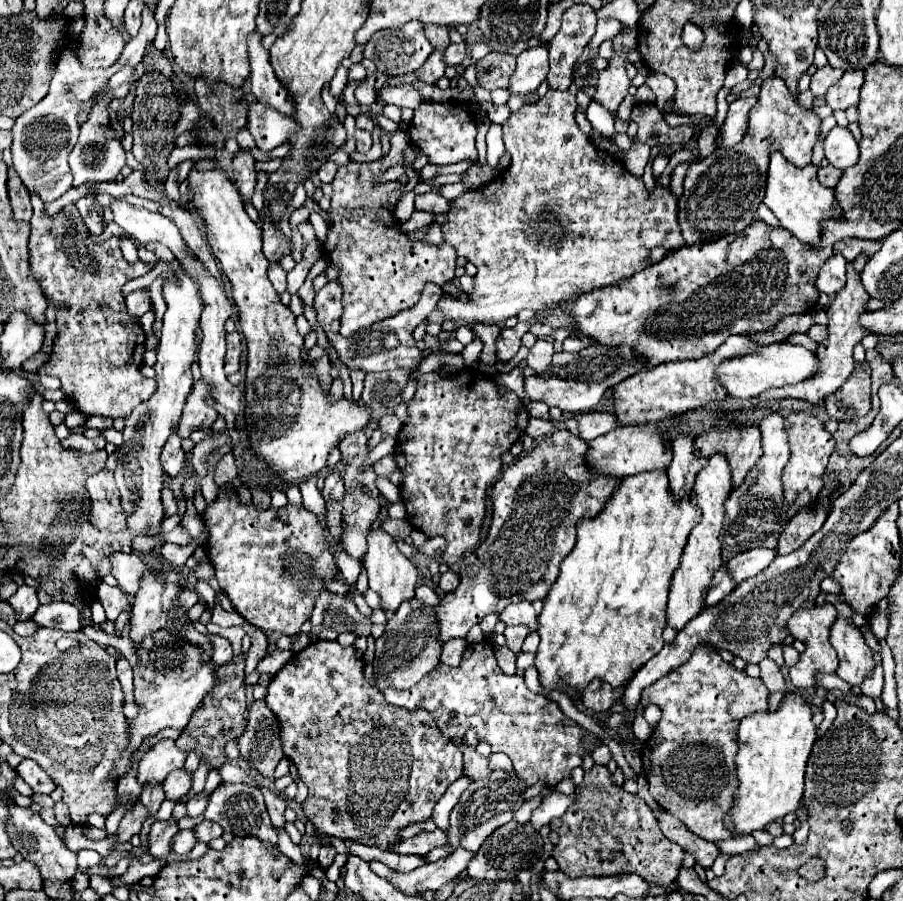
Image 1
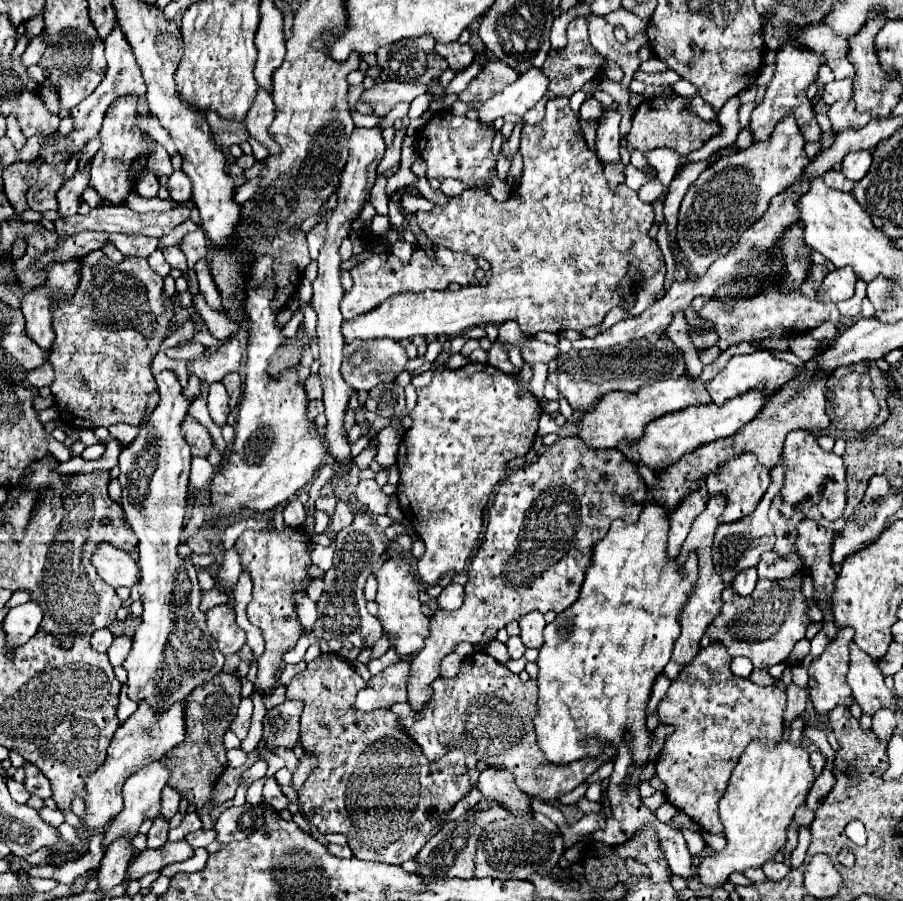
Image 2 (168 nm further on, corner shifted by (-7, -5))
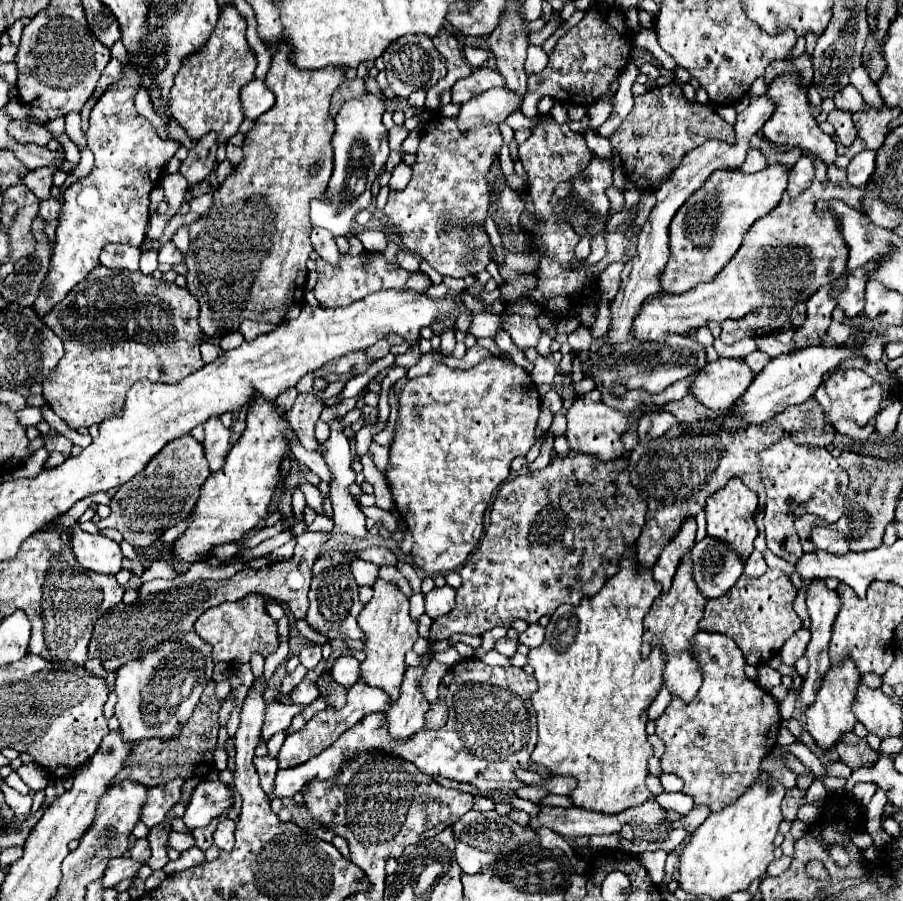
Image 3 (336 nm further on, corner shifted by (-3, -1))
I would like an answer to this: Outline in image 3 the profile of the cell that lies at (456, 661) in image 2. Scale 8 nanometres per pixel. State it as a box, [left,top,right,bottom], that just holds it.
[420,661,448,703]

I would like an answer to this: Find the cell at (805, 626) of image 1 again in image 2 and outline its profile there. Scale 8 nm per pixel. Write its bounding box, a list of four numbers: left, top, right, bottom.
[808,629,854,715]

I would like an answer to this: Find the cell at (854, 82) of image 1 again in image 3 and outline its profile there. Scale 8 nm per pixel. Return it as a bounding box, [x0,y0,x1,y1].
[828,109,856,147]

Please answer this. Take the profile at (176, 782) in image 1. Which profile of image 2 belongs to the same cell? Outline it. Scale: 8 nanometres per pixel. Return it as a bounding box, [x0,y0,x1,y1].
[160,787,180,821]

